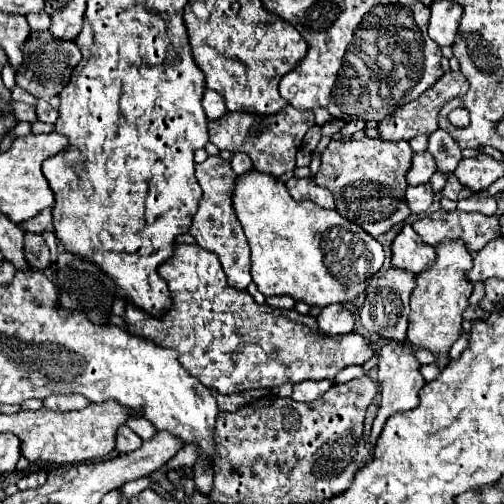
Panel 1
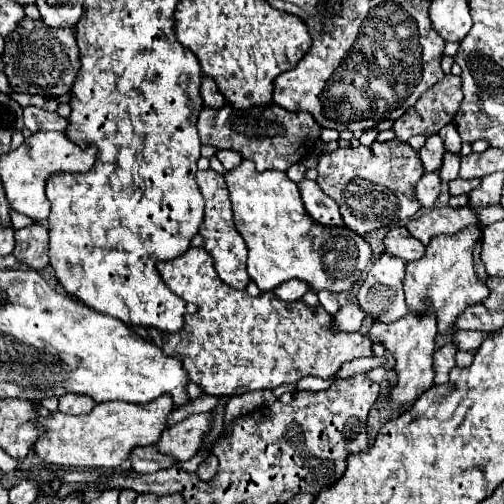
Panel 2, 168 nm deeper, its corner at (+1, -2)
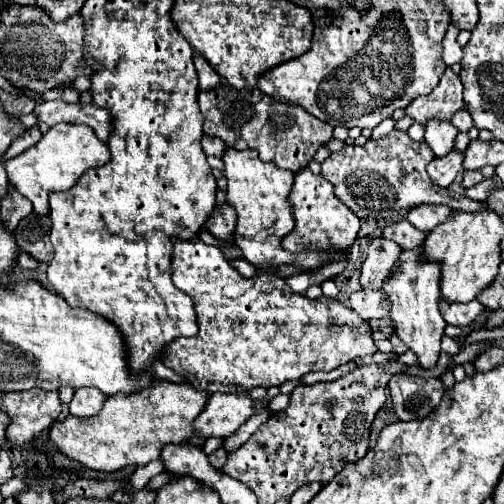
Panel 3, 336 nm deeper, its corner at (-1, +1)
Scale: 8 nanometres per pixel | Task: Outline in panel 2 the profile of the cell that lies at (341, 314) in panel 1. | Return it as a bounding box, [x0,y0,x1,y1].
[335,303,367,331]

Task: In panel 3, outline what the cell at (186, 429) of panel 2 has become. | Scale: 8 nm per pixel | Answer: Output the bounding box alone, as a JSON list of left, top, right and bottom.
[193,392,253,438]

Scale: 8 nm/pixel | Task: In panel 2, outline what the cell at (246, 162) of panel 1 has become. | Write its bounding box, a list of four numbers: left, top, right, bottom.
[215,149,241,171]

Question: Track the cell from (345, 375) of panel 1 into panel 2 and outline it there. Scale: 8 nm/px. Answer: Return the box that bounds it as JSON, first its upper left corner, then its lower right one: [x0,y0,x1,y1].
[367,367,397,387]

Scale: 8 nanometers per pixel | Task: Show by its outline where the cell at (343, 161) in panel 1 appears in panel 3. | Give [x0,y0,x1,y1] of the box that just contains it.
[323,130,489,220]

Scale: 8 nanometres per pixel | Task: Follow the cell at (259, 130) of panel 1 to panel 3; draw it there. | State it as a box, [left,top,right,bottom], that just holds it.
[199,84,331,172]

